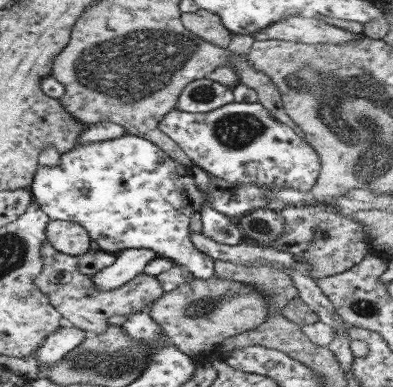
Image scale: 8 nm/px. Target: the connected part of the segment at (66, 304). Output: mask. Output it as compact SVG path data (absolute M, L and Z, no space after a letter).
M48 241L41 246L40 256L43 270L35 283L53 308L61 313L63 321L80 328L86 333L86 338L105 332L109 326L108 318L119 314L139 313L165 294L157 277L149 277L149 274L143 273L122 284L121 288L99 292L95 290L96 284L92 278L79 272L77 257L58 252Z

